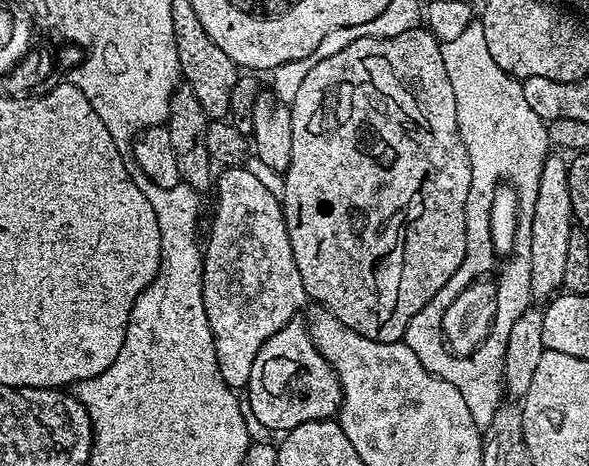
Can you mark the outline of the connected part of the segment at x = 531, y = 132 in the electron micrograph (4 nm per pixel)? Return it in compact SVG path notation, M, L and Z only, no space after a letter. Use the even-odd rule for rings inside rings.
M474 20L456 40L442 43L444 68L452 80L452 93L456 96L456 120L460 140L468 148L472 164L472 183L468 188L468 204L464 204L465 256L461 270L466 270L470 284L487 275L494 266L496 253L490 232L490 211L495 187L505 180L517 194L517 226L510 255L496 280L495 314L484 341L477 347L480 354L490 354L490 368L494 378L502 372L504 352L507 351L509 333L515 321L531 309L534 295L532 286L532 216L535 215L539 196L540 172L551 153L549 132L544 119L536 116L526 99L523 83L510 77L492 60L484 40L481 21Z

